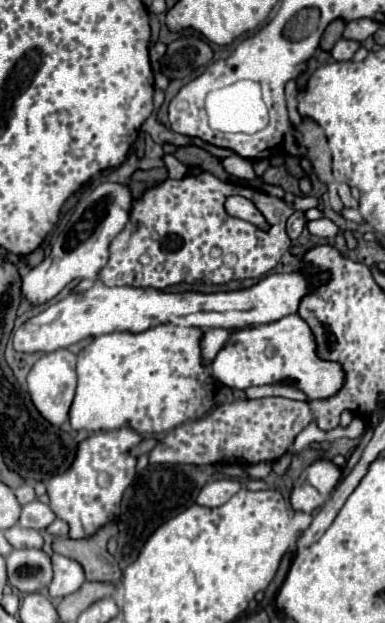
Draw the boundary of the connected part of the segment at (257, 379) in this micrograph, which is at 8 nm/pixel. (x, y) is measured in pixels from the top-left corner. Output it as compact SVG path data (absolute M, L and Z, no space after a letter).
M286 315L274 323L232 333L226 341L226 347L212 361L210 369L214 379L232 389L248 389L250 385L270 385L294 379L296 387L310 399L334 397L346 381L340 363L316 357L316 341L312 341L312 329L308 329L304 319L296 315Z

